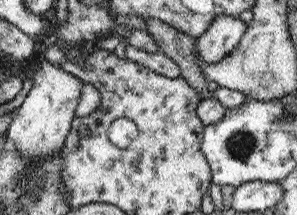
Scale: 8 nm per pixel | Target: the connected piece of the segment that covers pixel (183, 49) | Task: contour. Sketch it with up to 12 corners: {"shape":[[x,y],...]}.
{"shape":[[150,16],[146,31],[158,52],[203,100],[208,81],[196,60],[195,40]]}

